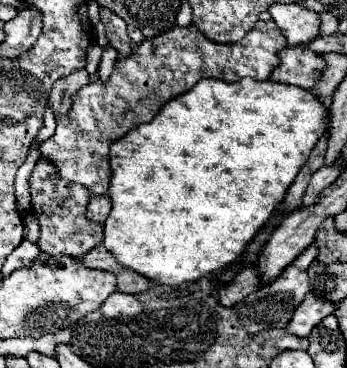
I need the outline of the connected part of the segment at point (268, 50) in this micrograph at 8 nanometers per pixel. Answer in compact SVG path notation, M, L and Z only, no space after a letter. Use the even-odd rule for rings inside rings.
M272 19L258 21L242 41L228 45L208 41L194 25L174 27L160 37L136 45L130 57L118 59L106 83L94 81L82 87L72 97L72 113L56 119L56 133L42 143L40 151L56 165L62 179L86 185L94 195L106 195L112 177L108 159L112 141L152 121L164 103L190 91L200 79L238 81L252 77L256 81L268 81L272 71L280 65L278 53L284 47L286 39Z

